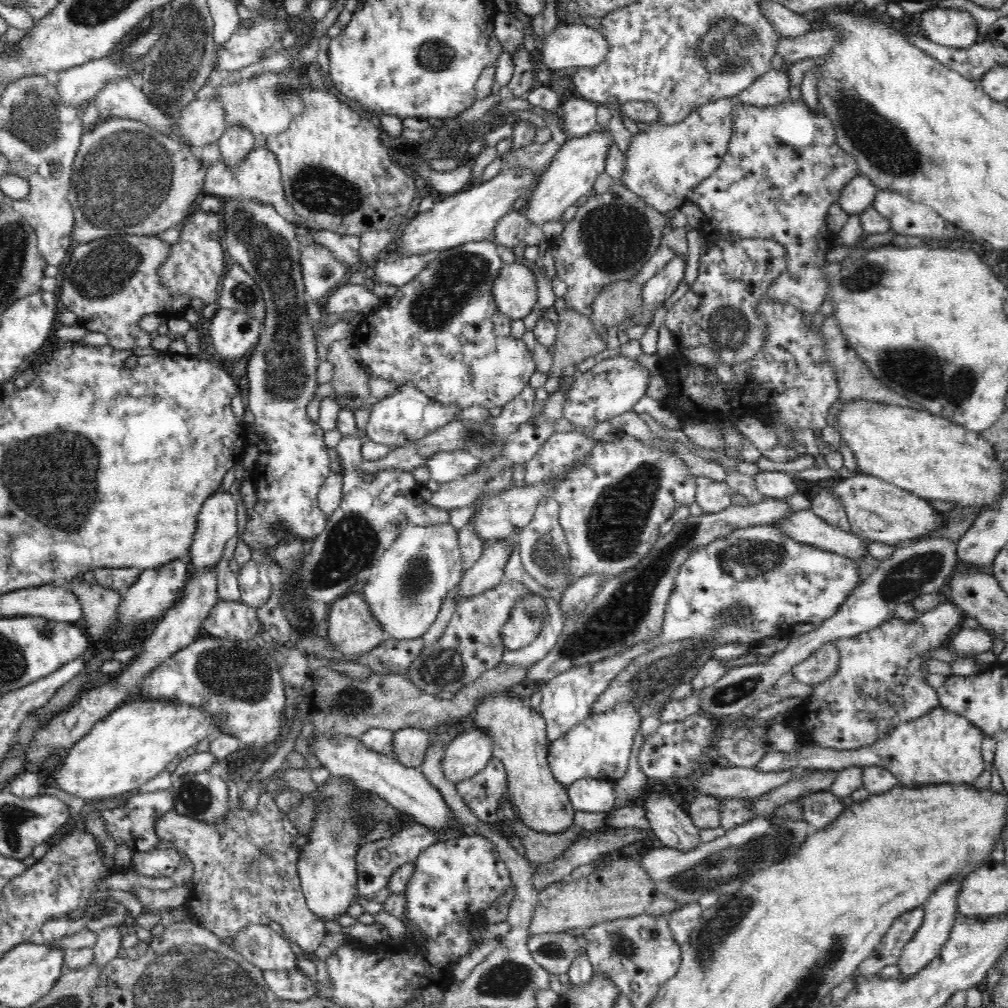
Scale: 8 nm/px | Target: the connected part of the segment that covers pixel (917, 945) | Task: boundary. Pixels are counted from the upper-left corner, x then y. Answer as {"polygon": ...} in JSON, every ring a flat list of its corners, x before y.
{"polygon":[[963,877,958,881,953,881,940,887,935,894,932,894,932,897,924,906,925,918,924,922,922,922,922,927,916,932,914,939,906,944,897,964,899,968,898,977,901,977,902,980,912,978,916,972,924,970,930,964,930,961,936,958,942,946,948,941,955,923,958,896,965,878]]}

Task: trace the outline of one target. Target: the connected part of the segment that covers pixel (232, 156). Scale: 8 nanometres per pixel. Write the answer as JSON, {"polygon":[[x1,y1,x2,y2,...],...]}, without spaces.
{"polygon":[[228,126,219,140,223,162,228,167,240,166,247,154,255,148,254,137,241,126]]}

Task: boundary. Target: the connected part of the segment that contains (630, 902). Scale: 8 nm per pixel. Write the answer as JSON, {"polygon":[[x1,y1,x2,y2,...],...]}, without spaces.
{"polygon":[[621,858,595,868,590,876,569,883,554,883,539,892,539,902,530,921,529,934,564,933,570,929,588,929,594,924,652,913,669,918,687,904,659,892,643,868,641,860]]}

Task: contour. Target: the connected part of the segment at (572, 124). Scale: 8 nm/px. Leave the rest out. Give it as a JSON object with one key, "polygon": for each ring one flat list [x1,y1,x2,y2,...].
{"polygon":[[584,98,570,99,561,104,560,115,568,139,586,136,596,128,597,103]]}

